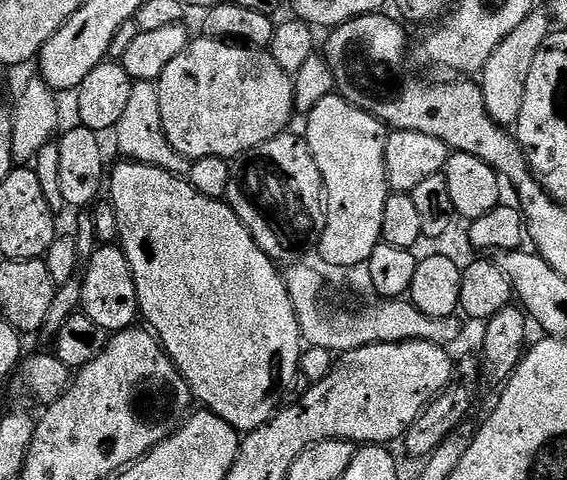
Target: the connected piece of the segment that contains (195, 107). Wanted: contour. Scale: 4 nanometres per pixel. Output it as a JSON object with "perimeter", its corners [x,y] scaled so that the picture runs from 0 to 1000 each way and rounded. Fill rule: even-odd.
{"perimeter":[[[369,77],[344,79],[317,113],[303,127],[296,127],[296,144],[289,144],[284,165],[277,167],[279,200],[282,202],[282,244],[289,260],[289,277],[303,302],[303,310],[316,315],[319,323],[340,335],[360,327],[388,327],[400,335],[411,333],[413,325],[427,323],[432,315],[443,315],[446,306],[457,306],[466,294],[487,288],[499,279],[511,256],[511,246],[522,240],[519,229],[519,169],[513,150],[494,144],[487,127],[478,119],[474,104],[450,102],[439,94],[414,94],[406,85],[374,81]]]}

